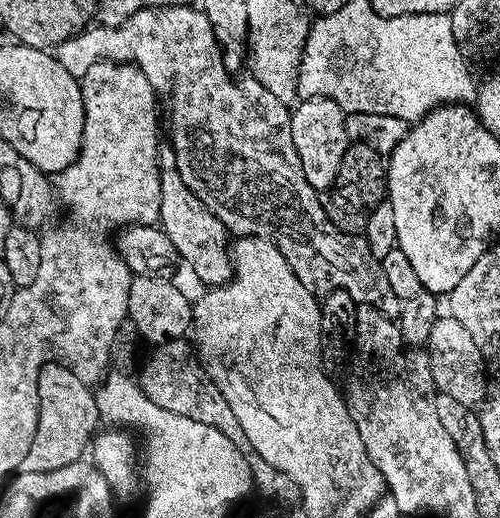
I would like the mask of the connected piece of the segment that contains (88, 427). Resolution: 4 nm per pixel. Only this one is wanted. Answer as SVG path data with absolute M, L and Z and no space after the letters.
M51 364L46 367L40 390L40 421L36 424L36 436L32 436L32 444L22 461L21 473L54 472L56 468L83 461L85 454L82 453L85 450L87 453L100 423L95 391L92 386L90 390L85 380L69 364Z

